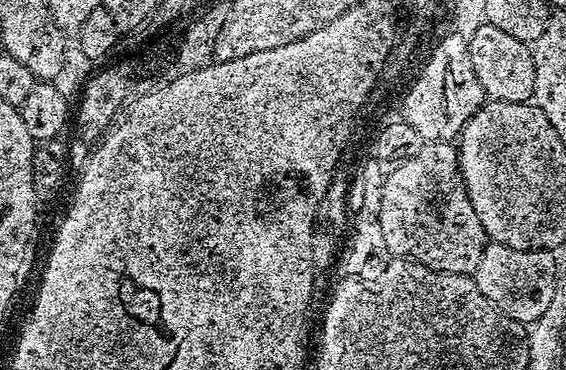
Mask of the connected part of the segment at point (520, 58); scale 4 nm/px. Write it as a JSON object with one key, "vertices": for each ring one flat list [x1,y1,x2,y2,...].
{"vertices":[[482,22,468,35,472,69,491,100,500,103,528,103,534,98,536,89,536,65,531,44,525,39,512,37,496,25]]}

